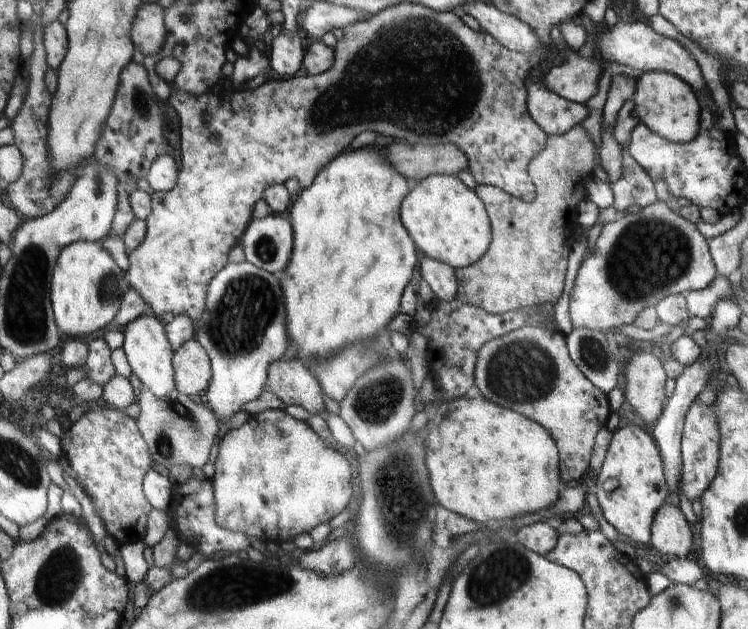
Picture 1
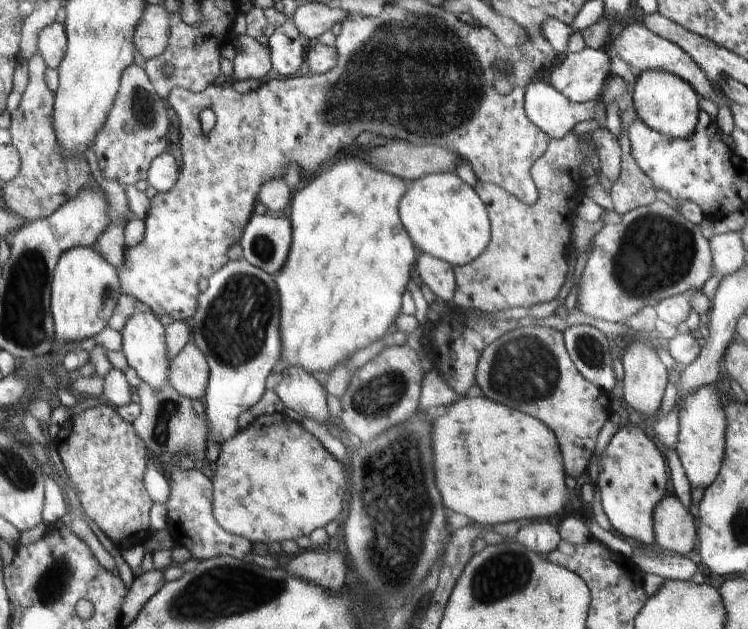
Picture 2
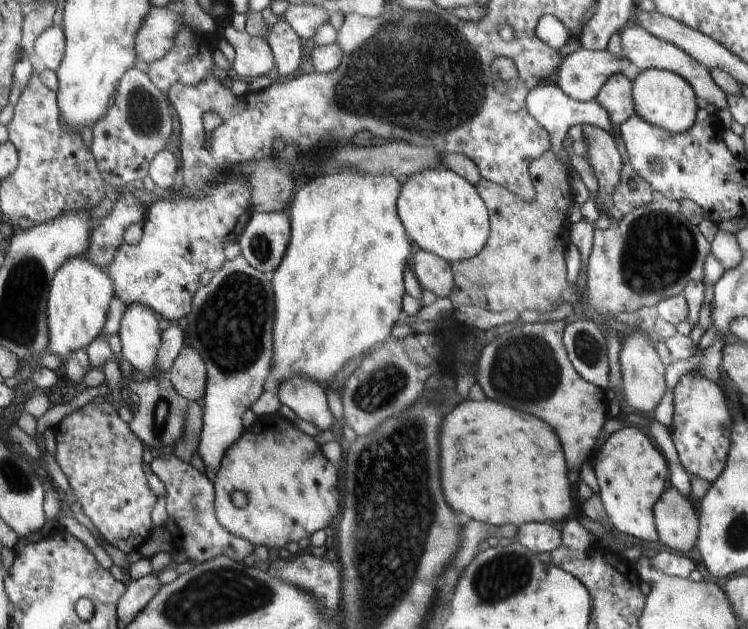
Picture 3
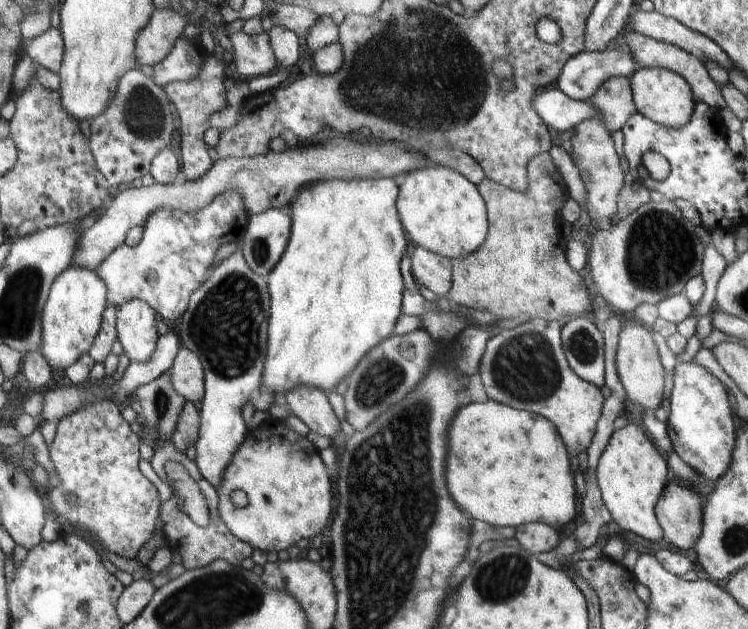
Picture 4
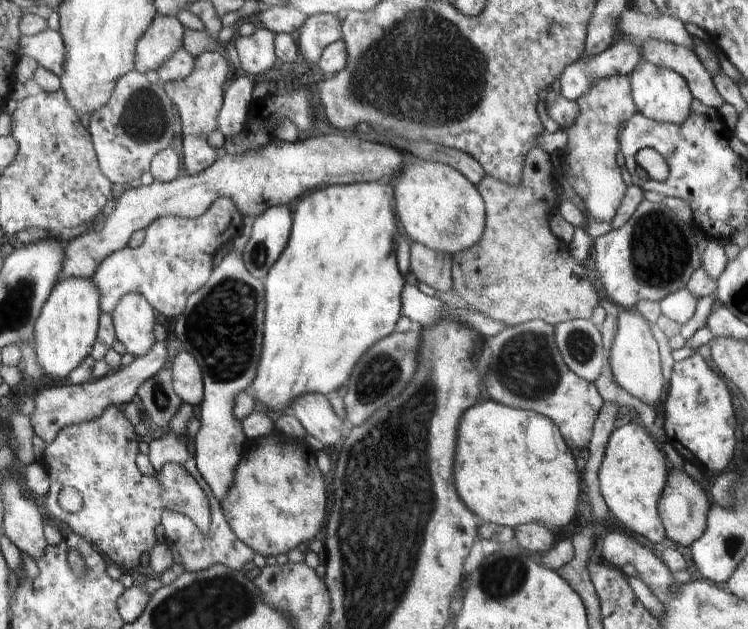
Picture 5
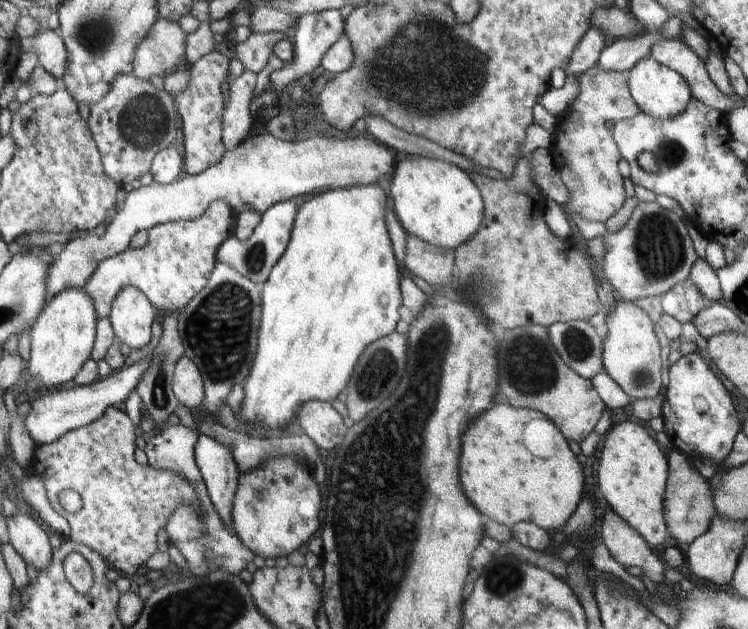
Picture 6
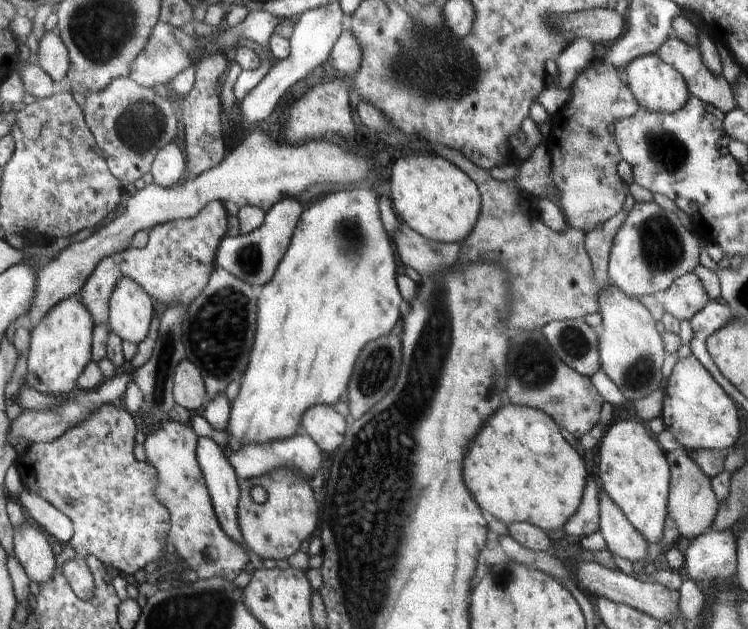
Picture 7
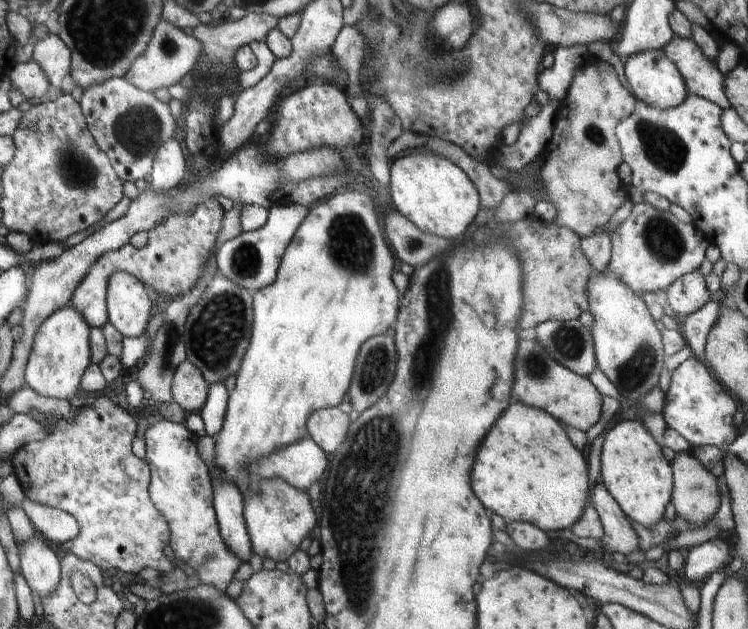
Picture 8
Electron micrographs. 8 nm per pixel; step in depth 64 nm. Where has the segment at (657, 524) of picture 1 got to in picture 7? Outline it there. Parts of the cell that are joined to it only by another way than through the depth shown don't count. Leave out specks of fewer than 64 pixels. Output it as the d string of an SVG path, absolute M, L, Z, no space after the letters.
M676 448L668 452L669 466L672 468L672 477L670 478L668 511L672 517L680 538L686 538L693 541L695 537L701 536L712 526L716 517L716 508L719 506L719 500L716 500L710 478L690 460L688 452L685 449Z

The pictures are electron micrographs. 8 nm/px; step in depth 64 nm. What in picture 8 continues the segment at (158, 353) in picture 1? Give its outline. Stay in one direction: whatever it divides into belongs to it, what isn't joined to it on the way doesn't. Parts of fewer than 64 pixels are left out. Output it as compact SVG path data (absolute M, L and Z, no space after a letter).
M119 271L111 281L109 310L111 324L118 328L122 337L139 338L146 332L150 318L148 289L126 272Z

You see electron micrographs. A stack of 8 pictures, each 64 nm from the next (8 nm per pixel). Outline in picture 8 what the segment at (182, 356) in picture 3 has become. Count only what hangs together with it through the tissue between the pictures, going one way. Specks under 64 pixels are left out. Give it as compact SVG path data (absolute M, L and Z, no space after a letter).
M189 361L182 362L176 371L172 387L174 401L186 414L199 413L208 401L210 386L201 370Z

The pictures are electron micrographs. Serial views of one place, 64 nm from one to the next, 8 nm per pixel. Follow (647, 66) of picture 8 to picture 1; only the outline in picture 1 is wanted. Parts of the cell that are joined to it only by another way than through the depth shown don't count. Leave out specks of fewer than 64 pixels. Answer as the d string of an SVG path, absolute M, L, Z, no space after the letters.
M660 71L641 73L635 83L632 99L638 118L654 131L654 134L678 144L692 142L697 137L698 130L701 130L698 128L701 126L700 104L689 83L684 82L677 75Z

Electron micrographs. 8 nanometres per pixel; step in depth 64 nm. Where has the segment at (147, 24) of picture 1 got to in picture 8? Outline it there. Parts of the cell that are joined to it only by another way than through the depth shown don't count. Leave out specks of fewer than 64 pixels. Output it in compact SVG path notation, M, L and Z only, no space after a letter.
M162 20L155 27L150 43L145 49L145 54L132 62L128 74L124 78L141 90L168 89L171 85L180 83L184 75L195 70L202 54L203 47L198 39L194 36L188 36L182 29Z

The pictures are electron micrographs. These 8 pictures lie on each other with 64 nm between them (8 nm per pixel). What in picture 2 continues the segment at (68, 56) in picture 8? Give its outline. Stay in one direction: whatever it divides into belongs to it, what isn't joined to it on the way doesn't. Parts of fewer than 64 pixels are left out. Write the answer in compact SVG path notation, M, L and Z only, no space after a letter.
M55 22L40 35L39 51L42 52L48 68L59 70L69 50L67 25Z

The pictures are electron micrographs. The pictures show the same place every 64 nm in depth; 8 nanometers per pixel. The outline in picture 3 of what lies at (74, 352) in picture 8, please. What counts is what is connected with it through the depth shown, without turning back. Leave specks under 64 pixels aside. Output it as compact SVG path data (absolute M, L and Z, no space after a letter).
M86 255L70 258L53 280L49 302L49 351L62 358L65 365L71 354L88 348L104 332L109 322L110 306L116 298L116 284L108 270L96 266Z

